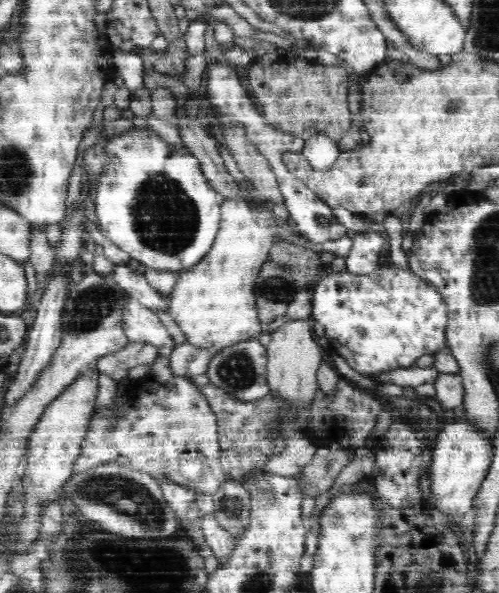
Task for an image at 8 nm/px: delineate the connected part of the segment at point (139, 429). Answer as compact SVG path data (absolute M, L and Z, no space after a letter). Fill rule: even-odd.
M164 354L153 362L147 376L129 380L126 388L125 402L114 402L93 412L73 472L79 474L101 463L119 462L143 470L159 483L168 478L196 494L213 495L227 476L219 456L217 417L201 387L189 377L173 376L168 355ZM117 412L124 414L117 417Z

